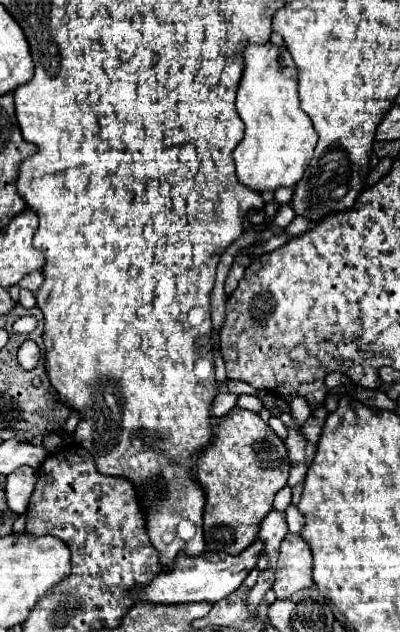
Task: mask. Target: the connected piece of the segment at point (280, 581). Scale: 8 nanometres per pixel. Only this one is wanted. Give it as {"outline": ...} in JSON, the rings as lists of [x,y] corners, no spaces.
{"outline":[[[287,533],[281,543],[281,551],[275,567],[273,591],[277,599],[289,599],[293,593],[313,587],[311,579],[311,549],[301,535]]]}

